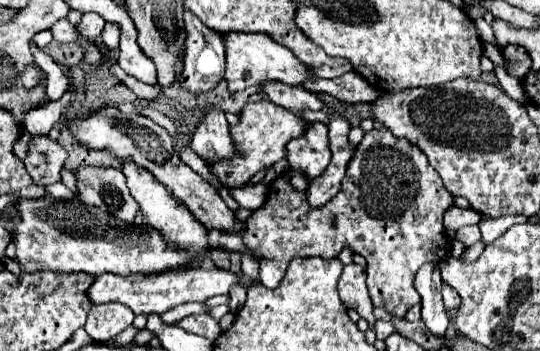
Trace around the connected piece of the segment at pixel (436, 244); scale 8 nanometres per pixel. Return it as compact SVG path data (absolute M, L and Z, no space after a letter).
M372 129L356 147L352 161L348 163L342 189L338 191L336 199L332 199L332 203L326 203L318 209L310 209L308 203L304 203L306 187L308 179L304 179L300 171L290 169L288 173L272 181L266 203L244 221L242 241L248 249L260 255L260 283L264 287L278 287L282 271L298 253L306 257L314 255L332 259L338 257L344 245L348 245L354 253L362 253L368 261L366 285L370 289L372 305L382 307L394 317L404 317L410 307L420 303L420 295L414 287L414 277L418 269L426 263L440 265L450 255L450 239L446 235L442 219L446 209L454 205L454 197L444 187L438 171L428 163L426 155L414 143L394 137L388 129Z

